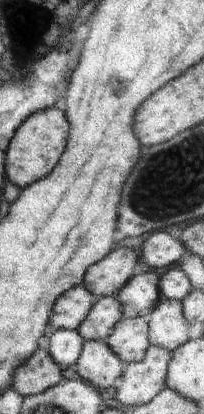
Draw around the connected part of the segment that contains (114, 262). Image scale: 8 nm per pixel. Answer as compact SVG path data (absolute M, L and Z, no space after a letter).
M121 247L89 266L83 284L96 298L116 295L136 272L137 255L133 249Z

